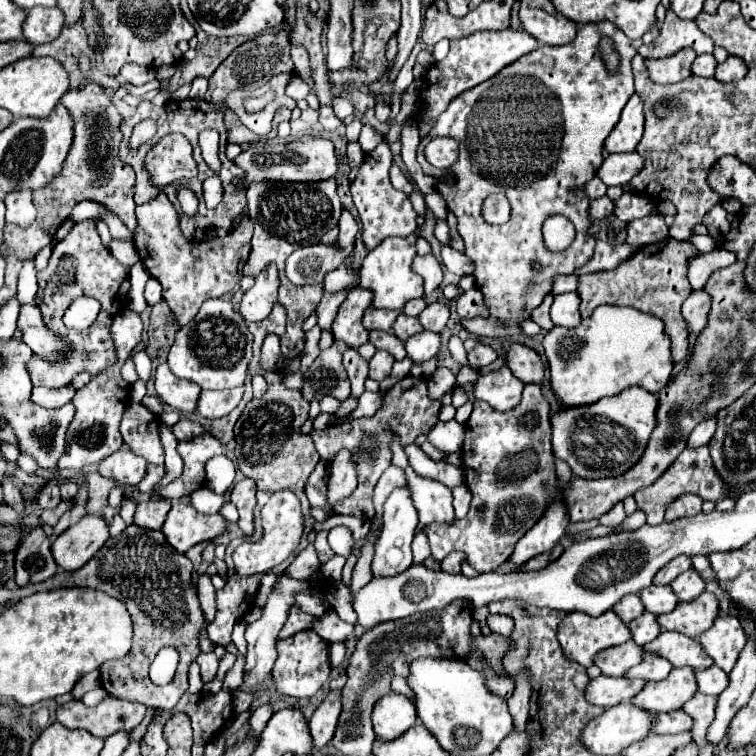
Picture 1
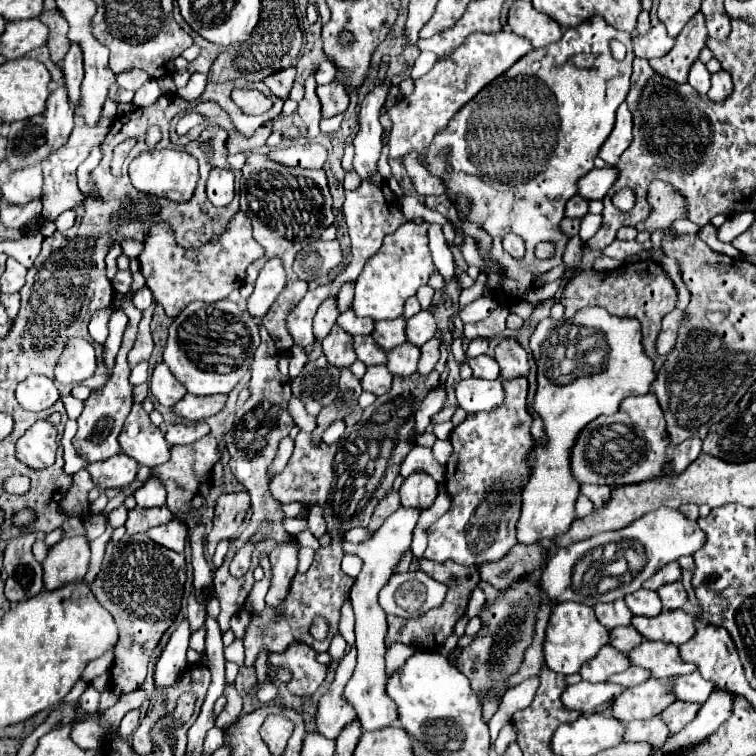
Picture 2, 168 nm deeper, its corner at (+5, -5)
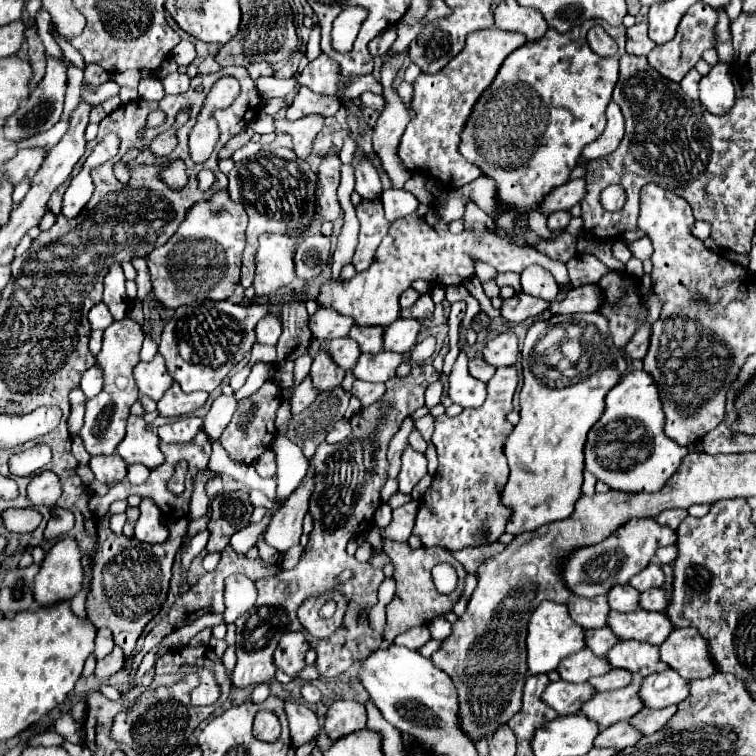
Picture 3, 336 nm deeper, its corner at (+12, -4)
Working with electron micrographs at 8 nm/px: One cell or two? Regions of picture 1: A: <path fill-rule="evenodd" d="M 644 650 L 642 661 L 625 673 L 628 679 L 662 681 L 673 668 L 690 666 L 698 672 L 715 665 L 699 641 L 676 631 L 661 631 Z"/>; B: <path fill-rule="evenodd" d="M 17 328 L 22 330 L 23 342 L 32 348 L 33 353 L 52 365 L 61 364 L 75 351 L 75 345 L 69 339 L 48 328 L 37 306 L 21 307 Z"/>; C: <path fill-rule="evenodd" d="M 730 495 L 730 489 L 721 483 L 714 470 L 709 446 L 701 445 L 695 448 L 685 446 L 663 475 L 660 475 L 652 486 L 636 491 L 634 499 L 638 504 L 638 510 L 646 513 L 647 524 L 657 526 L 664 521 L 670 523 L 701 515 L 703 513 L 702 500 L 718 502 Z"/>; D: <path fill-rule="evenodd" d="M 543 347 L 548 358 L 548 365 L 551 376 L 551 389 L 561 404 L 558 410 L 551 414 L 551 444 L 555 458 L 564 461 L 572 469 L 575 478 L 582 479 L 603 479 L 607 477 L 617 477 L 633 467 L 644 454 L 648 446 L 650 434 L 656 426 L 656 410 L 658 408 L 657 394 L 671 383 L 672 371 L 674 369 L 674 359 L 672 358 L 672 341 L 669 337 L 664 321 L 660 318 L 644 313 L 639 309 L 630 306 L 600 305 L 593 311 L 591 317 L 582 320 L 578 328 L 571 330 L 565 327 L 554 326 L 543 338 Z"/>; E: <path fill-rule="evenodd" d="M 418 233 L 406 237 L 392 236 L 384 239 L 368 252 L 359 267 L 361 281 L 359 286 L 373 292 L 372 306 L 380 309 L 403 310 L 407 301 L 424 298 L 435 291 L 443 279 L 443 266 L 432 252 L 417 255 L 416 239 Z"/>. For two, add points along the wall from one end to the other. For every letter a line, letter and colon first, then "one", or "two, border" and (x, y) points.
A: two, border (645, 652), (651, 651), (661, 654), (673, 667)
B: one
C: two, border (703, 499), (694, 492), (680, 494), (666, 506), (664, 511), (665, 520)
D: two, border (656, 394), (642, 386), (631, 385), (591, 403), (560, 405)
E: two, border (416, 253), (410, 267), (422, 279), (423, 292), (425, 294)

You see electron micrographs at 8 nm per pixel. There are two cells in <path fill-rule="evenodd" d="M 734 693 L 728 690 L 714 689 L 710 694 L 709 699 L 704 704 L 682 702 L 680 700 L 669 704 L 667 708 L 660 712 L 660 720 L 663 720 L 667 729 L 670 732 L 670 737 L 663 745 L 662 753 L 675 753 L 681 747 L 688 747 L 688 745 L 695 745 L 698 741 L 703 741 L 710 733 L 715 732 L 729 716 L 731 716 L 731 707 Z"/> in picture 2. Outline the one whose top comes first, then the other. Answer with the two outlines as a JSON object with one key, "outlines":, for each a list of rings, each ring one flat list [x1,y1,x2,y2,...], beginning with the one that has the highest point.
{"outlines":[[[714,689,691,723,668,737,661,749,662,753,675,753,681,747,695,745,715,732,731,716,733,696,734,693,728,690]],[[680,700,669,704,667,708,660,712,660,720,663,720,670,735,683,730,691,720,697,716,697,712,701,709,701,705,690,702,682,702]]]}

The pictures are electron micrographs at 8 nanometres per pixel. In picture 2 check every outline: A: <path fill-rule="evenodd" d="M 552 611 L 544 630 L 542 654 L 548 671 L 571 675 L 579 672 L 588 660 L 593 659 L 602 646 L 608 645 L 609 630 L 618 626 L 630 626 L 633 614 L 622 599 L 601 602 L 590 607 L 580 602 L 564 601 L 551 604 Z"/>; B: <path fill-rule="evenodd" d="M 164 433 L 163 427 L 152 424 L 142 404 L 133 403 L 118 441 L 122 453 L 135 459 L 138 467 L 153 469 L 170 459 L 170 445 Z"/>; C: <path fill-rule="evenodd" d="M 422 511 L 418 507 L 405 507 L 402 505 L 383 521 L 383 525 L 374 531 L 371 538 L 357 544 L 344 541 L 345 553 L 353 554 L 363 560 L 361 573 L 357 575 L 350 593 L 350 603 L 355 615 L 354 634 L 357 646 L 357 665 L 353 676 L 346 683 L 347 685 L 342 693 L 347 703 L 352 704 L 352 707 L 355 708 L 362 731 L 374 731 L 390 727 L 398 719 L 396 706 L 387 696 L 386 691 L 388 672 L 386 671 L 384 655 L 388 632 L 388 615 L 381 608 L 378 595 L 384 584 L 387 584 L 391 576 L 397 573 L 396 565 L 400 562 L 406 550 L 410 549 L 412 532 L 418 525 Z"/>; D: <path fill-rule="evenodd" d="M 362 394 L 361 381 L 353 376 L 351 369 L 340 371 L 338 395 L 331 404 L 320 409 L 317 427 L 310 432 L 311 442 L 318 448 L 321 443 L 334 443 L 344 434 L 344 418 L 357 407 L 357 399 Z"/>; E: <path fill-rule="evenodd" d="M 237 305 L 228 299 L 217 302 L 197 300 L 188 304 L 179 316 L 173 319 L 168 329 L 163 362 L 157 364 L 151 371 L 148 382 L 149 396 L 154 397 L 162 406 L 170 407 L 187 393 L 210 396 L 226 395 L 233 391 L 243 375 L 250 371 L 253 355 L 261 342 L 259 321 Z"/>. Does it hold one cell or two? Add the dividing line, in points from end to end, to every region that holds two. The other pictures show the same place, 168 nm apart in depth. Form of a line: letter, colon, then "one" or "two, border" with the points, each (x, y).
A: two, border (592, 607), (595, 618), (609, 629)
B: one
C: one
D: two, border (343, 420), (337, 419), (323, 432), (321, 435), (322, 442)
E: two, border (163, 360), (170, 369), (171, 374), (188, 392)

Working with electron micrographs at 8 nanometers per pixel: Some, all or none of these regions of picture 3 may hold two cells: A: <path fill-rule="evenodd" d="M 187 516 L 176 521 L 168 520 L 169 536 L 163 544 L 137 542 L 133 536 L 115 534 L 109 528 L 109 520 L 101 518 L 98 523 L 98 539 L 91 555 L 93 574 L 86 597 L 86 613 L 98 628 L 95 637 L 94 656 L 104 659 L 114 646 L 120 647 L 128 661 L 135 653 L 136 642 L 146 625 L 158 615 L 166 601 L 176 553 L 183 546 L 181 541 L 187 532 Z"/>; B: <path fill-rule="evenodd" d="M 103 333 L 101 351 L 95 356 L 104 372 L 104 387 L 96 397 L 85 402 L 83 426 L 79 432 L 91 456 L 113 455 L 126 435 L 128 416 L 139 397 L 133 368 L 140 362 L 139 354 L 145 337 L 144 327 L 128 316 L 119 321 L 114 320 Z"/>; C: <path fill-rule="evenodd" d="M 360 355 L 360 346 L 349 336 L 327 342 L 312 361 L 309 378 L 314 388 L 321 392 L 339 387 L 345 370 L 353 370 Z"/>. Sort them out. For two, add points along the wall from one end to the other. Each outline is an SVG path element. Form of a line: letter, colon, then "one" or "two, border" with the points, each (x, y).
A: two, border (98, 628), (106, 627), (111, 632), (115, 645)
B: one
C: two, border (325, 346), (325, 352), (344, 370)

